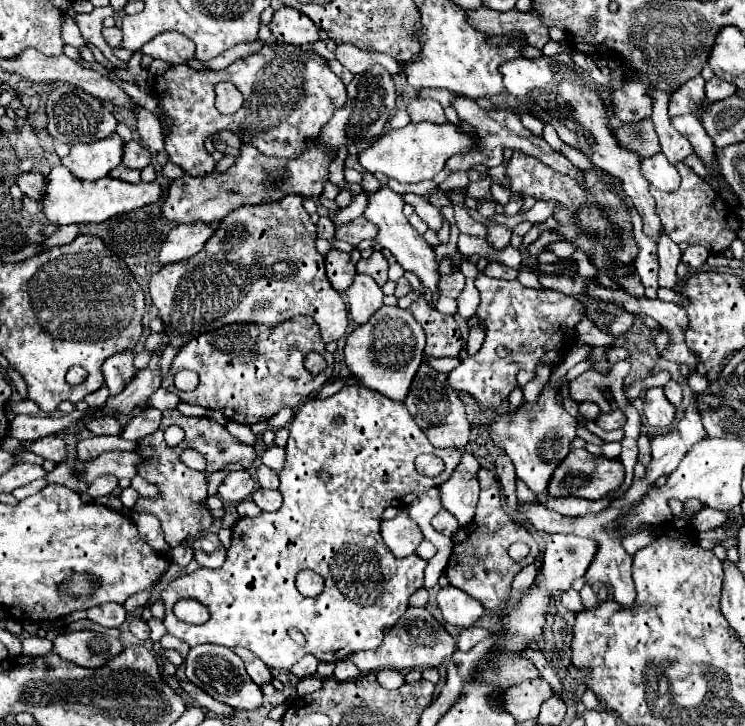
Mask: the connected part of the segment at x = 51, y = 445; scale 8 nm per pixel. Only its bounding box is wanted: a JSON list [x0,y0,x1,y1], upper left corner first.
[25,436,67,464]

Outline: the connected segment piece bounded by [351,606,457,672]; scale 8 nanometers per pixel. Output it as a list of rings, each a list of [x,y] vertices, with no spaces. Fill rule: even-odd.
[[[411,606],[397,620],[397,624],[385,634],[383,644],[375,652],[355,652],[351,656],[351,662],[363,672],[381,670],[381,668],[397,668],[397,670],[405,670],[405,668],[439,668],[447,658],[451,658],[451,654],[455,650],[457,650],[457,644],[455,644],[453,636],[445,630],[445,626],[441,622],[437,622],[433,618],[429,608],[425,608],[425,606],[413,608]]]

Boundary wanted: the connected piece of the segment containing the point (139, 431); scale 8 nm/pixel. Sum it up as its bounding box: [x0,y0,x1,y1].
[123,408,161,440]

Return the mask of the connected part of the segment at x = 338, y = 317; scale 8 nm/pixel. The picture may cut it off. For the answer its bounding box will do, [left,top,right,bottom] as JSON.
[149,194,347,348]

